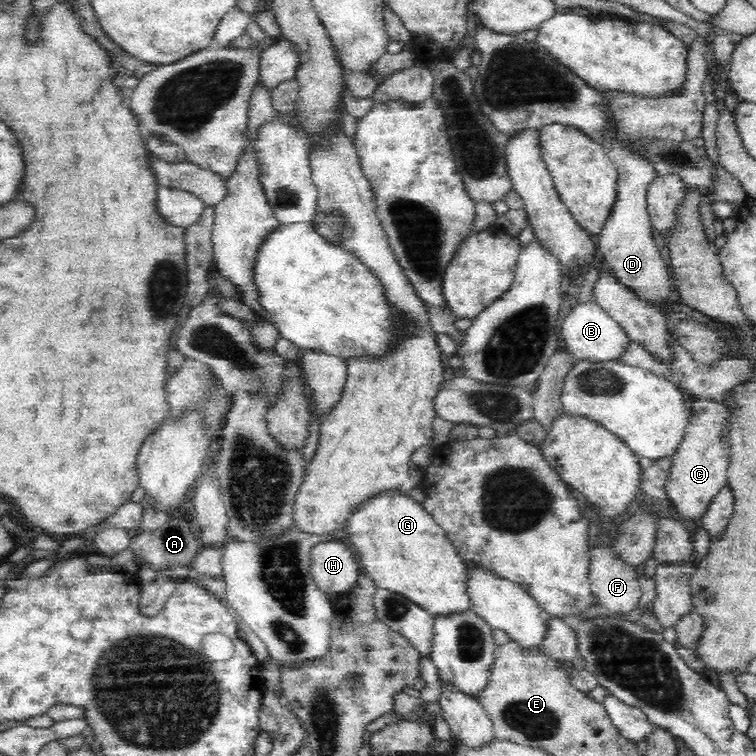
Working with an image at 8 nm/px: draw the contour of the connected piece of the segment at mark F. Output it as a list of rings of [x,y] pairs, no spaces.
[[[600,539],[592,545],[591,564],[589,566],[589,586],[594,605],[608,609],[614,616],[629,616],[630,613],[638,611],[640,600],[642,600],[642,590],[639,586],[639,575],[634,568],[624,565],[615,560],[613,554],[606,550],[608,542]]]

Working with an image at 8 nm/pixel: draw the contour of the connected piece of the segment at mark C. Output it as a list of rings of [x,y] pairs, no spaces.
[[[700,399],[695,402],[684,440],[673,456],[671,473],[665,486],[666,498],[678,516],[677,522],[681,524],[695,522],[699,525],[708,514],[714,497],[727,485],[728,453],[726,445],[720,441],[724,418],[726,406],[723,403]]]

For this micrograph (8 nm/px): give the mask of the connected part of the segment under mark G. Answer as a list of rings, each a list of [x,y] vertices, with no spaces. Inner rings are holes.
[[[390,493],[371,498],[363,509],[350,518],[350,524],[344,532],[350,532],[350,542],[358,550],[359,563],[365,568],[368,577],[376,589],[384,589],[418,605],[434,618],[475,613],[470,597],[469,564],[454,549],[433,519],[422,509],[422,505],[411,497]]]

